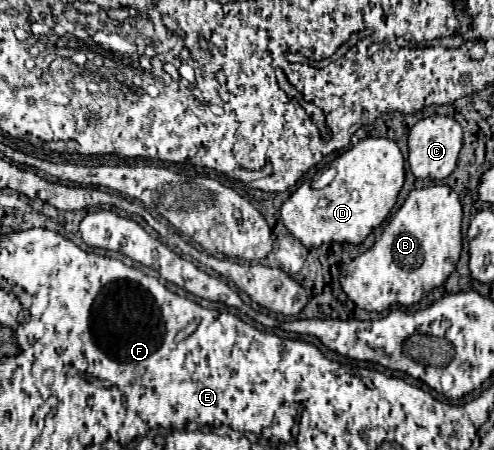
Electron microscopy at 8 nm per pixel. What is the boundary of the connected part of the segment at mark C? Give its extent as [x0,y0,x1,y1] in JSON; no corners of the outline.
[408,114,462,180]

